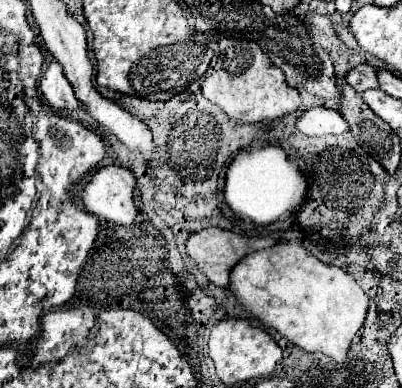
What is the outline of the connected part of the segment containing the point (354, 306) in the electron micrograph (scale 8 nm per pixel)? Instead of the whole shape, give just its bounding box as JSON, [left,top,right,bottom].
[229,242,369,364]

